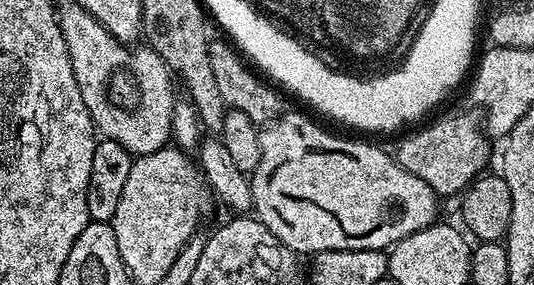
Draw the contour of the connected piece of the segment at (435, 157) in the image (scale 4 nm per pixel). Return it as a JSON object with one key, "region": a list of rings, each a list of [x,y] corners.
{"region":[[[443,117],[432,123],[428,129],[411,133],[399,145],[397,160],[405,171],[425,179],[437,194],[462,194],[467,186],[484,172],[491,157],[491,145],[486,132],[471,117]]]}

